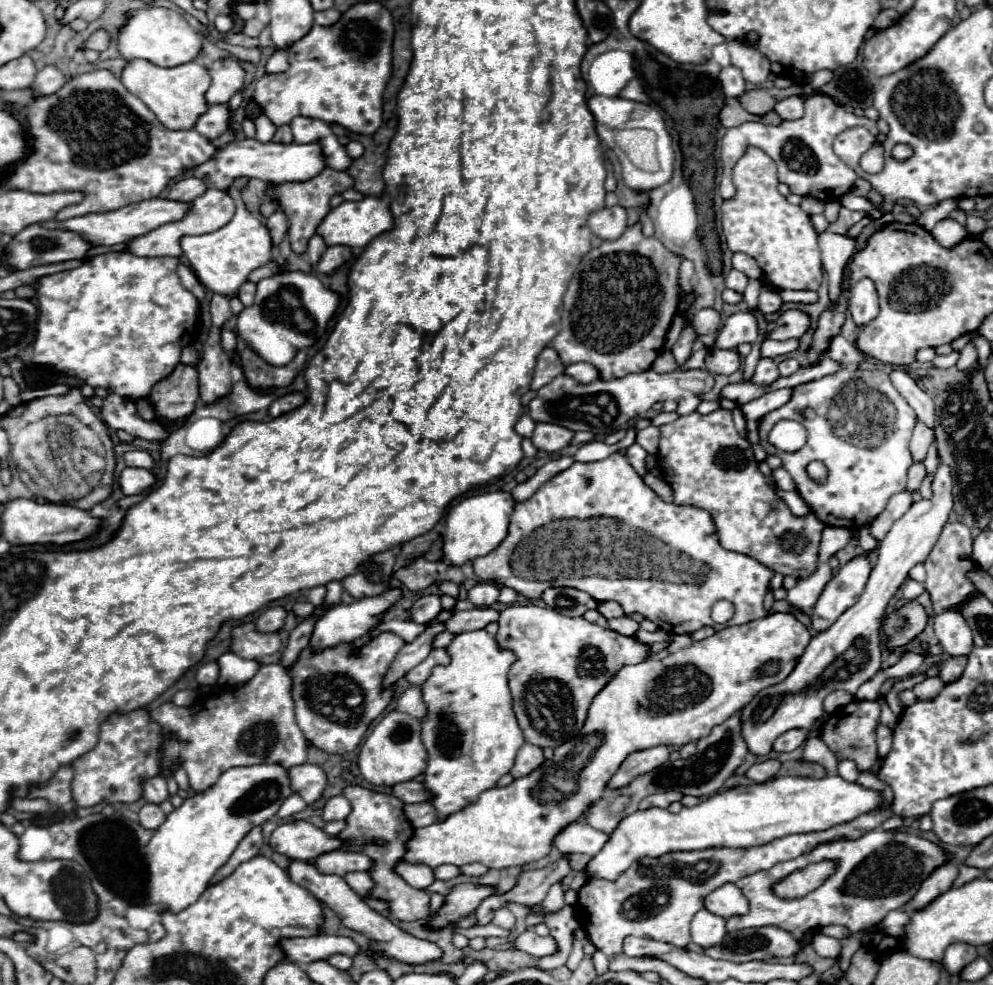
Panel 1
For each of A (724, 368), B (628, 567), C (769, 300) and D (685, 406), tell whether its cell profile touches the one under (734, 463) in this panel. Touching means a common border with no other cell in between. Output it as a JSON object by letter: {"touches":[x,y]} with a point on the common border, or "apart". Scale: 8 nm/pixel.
{"A":"apart","B":{"touches":[718,535]},"C":"apart","D":{"touches":[688,414]}}

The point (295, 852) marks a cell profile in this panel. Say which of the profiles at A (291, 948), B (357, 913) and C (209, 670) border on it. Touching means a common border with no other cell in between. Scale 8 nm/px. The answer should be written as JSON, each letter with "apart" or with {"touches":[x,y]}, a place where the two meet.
{"A":"apart","B":{"touches":[299,859]},"C":"apart"}

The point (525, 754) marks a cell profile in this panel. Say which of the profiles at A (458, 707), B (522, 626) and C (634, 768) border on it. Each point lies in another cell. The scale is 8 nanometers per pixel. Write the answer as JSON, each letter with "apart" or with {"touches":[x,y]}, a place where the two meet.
{"A":{"touches":[515,757]},"B":{"touches":[533,744]},"C":"apart"}

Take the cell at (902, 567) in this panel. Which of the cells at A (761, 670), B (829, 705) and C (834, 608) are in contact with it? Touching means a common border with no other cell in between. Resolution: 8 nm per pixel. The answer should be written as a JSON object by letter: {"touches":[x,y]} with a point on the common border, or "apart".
{"A":{"touches":[778,682]},"B":{"touches":[830,693]},"C":{"touches":[849,606]}}

